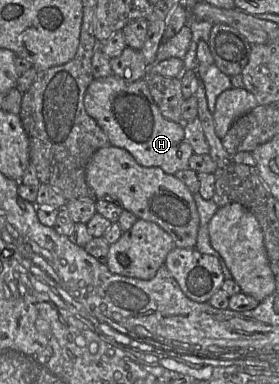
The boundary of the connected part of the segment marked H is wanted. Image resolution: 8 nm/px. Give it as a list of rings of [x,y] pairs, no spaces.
[[[113,74],[94,79],[85,92],[84,108],[104,131],[110,144],[127,150],[140,165],[159,167],[172,175],[189,168],[194,151],[184,126],[161,114],[144,79],[128,81]]]

